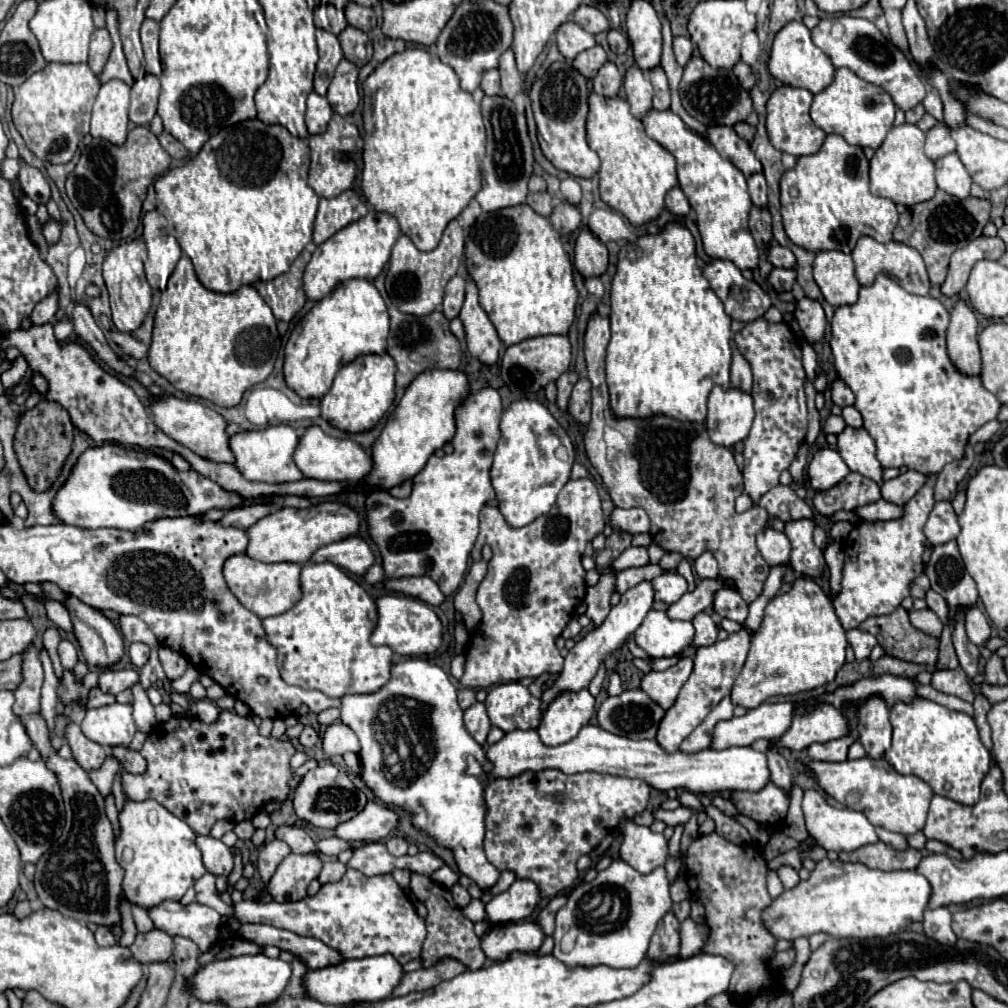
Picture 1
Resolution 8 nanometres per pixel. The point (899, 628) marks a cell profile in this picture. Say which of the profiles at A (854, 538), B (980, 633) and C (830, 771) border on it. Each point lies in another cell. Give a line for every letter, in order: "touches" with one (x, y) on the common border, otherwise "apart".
A: touches (877, 615)
B: apart
C: apart

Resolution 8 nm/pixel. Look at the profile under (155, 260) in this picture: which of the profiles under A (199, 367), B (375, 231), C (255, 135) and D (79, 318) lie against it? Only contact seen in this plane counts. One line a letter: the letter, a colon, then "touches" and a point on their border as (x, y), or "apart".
A: touches (175, 267)
B: apart
C: touches (172, 229)
D: apart

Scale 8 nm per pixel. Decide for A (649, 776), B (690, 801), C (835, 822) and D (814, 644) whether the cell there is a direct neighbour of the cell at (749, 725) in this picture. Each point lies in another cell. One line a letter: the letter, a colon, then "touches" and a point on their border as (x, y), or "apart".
A: touches (728, 748)
B: apart
C: apart
D: touches (757, 706)

